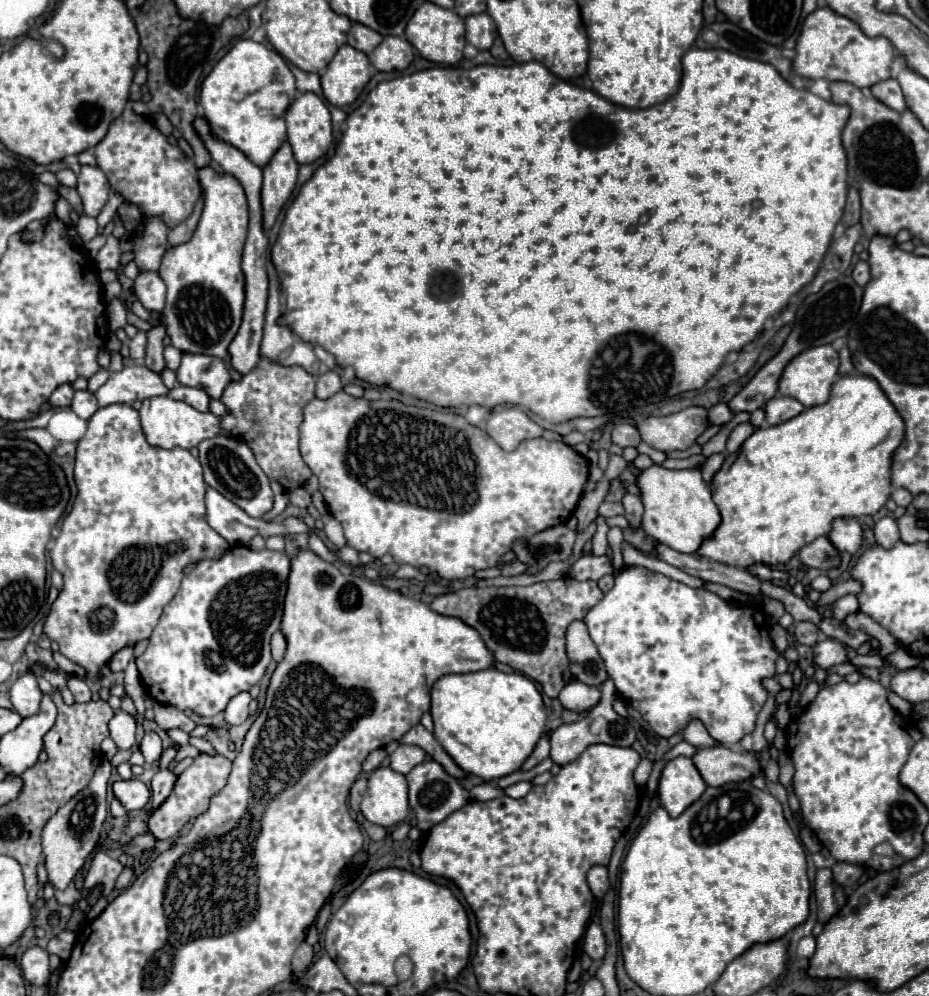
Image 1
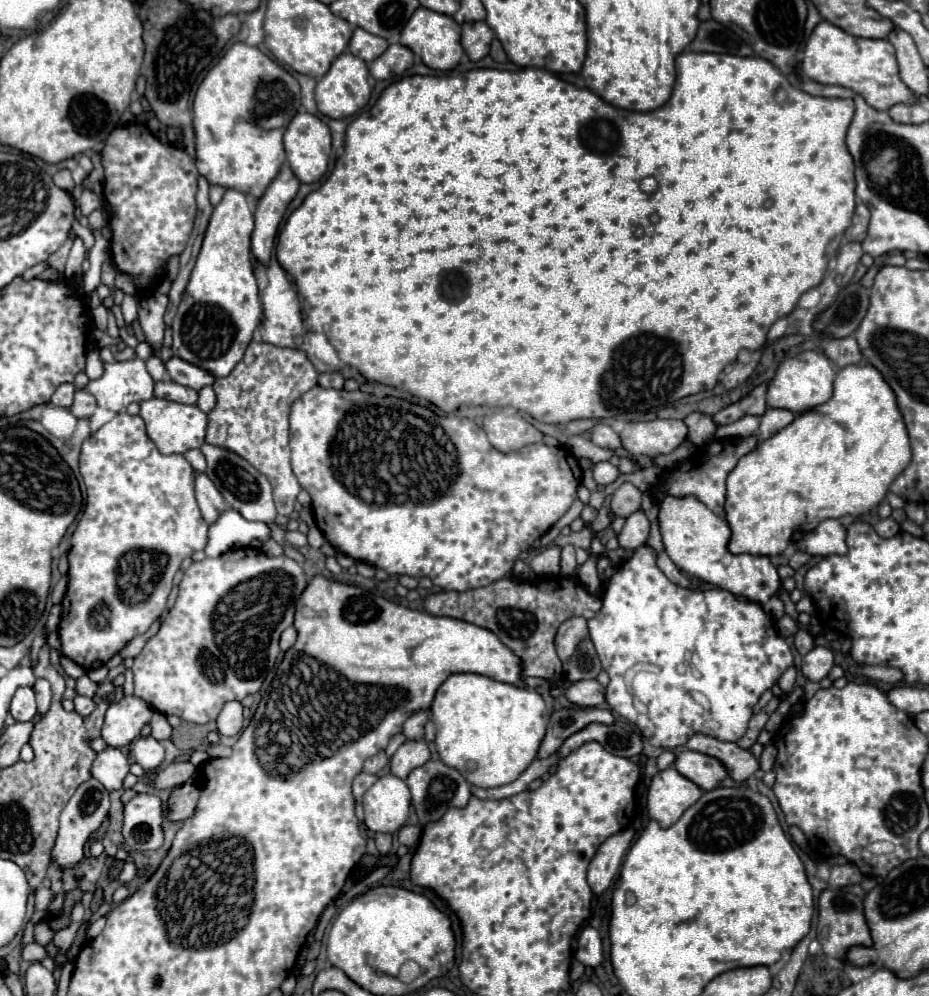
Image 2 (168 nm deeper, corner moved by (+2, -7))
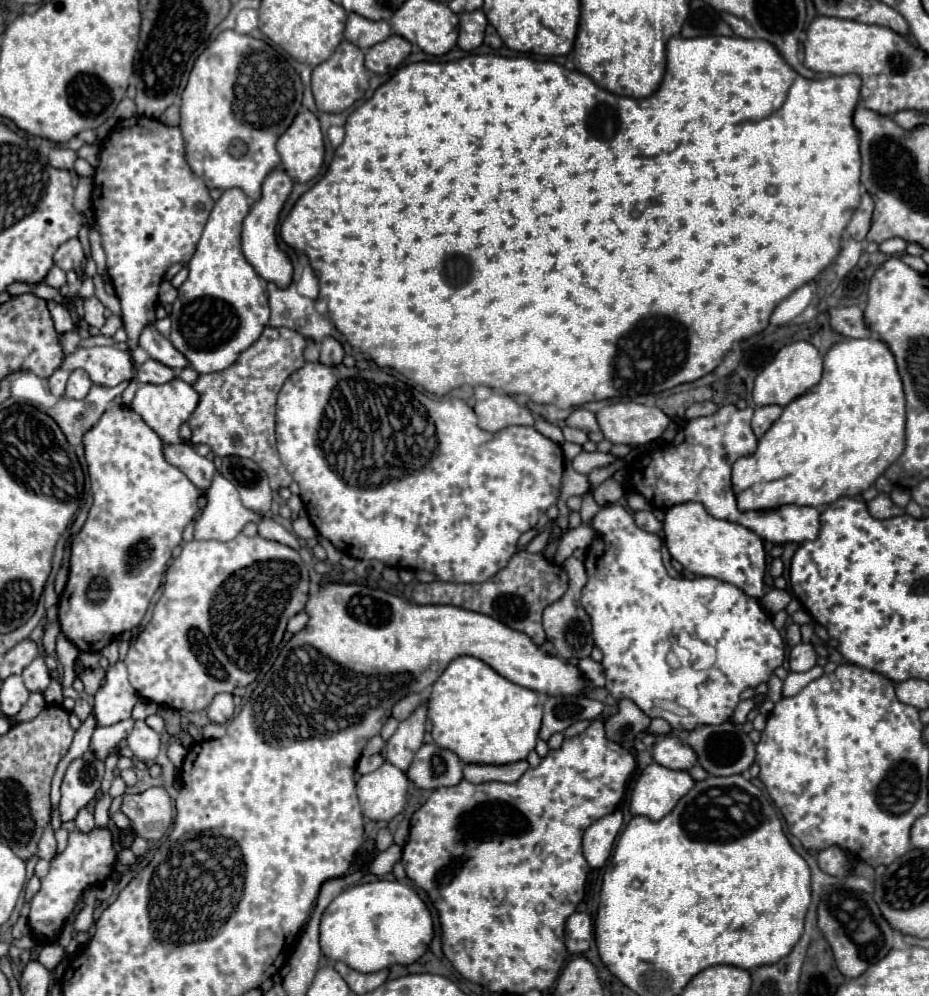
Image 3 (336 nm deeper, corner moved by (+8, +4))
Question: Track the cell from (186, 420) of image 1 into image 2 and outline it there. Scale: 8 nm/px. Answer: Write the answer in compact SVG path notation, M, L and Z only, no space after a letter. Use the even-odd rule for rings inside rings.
M154 397L140 405L140 417L146 423L148 437L160 453L186 453L188 449L200 449L204 445L208 417L196 405L182 405Z

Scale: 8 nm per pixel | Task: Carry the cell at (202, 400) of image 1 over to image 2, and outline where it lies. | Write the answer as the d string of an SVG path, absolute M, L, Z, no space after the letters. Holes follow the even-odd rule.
M158 381L154 385L154 395L158 399L168 399L168 401L186 403L186 405L196 405L198 403L198 393L194 389L178 385L174 381Z

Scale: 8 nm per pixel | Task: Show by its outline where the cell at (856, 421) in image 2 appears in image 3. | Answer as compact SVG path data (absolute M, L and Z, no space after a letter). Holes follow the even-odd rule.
M850 338L834 344L828 354L824 356L824 372L822 380L818 386L796 400L792 400L782 416L772 424L772 428L758 440L758 448L752 456L738 458L732 466L732 486L738 498L738 508L740 510L768 510L768 508L778 508L782 504L798 504L798 506L822 506L822 504L832 504L834 500L842 496L858 496L864 490L868 490L876 478L902 454L904 450L904 426L906 426L906 400L904 400L904 388L902 388L902 378L898 374L898 366L894 360L894 354L890 352L888 344L880 338Z

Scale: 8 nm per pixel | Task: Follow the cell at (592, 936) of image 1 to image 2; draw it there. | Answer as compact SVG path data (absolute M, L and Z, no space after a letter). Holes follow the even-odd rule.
M584 927L578 935L576 959L586 967L596 967L602 963L602 941L594 927Z

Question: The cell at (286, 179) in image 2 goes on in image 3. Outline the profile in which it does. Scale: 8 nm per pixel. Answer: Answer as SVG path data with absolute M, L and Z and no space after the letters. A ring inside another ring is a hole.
M282 168L272 170L262 184L262 198L252 204L250 214L244 220L244 230L242 230L242 252L244 252L246 260L266 282L272 282L278 288L286 288L292 282L292 274L294 274L292 262L286 256L286 252L282 248L278 248L278 236L276 236L278 216L280 216L284 202L288 200L290 192L292 192L292 184L294 184L292 178Z

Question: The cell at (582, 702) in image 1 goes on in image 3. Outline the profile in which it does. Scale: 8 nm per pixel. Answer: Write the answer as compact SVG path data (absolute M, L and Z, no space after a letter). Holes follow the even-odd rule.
M586 658L586 660L580 660L578 666L584 672L584 676L590 680L590 686L604 686L604 668L600 662Z

